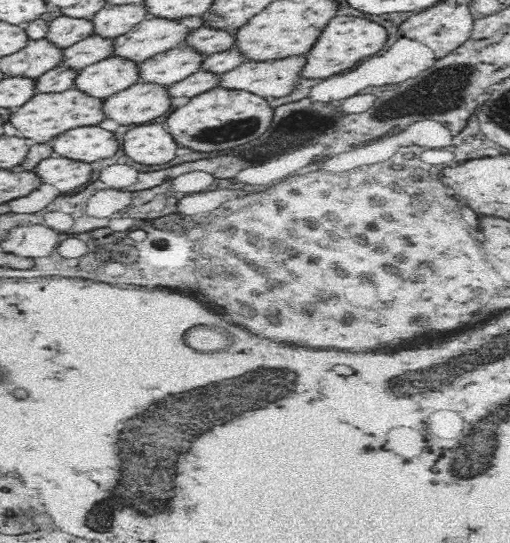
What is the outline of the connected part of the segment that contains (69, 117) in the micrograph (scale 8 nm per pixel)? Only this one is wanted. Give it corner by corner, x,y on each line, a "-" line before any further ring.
72,88
60,92
36,93
24,106
12,111
9,122
20,132
18,136
32,138
37,144
43,144
74,127
100,124
106,119
104,110
104,98

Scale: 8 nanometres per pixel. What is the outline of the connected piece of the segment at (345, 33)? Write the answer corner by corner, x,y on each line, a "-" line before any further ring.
335,16
329,22
326,34
318,38
318,46
312,48
305,54
305,63
300,72
304,79
331,78
336,74
356,66
360,60
376,54
378,50
384,48
388,34
379,23
364,20
364,18
354,18
354,16

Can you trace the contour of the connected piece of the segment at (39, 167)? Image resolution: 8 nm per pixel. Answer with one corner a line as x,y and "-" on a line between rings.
58,155
41,160
32,171
40,175
42,183
55,186
61,193
73,193
90,182
92,163

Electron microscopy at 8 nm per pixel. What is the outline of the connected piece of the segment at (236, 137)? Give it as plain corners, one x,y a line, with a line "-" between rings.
216,86
207,92
193,96
186,106
173,109
164,124
178,146
185,146
194,152
226,152
237,146
253,143
270,128
275,110
270,107
269,100
250,91

